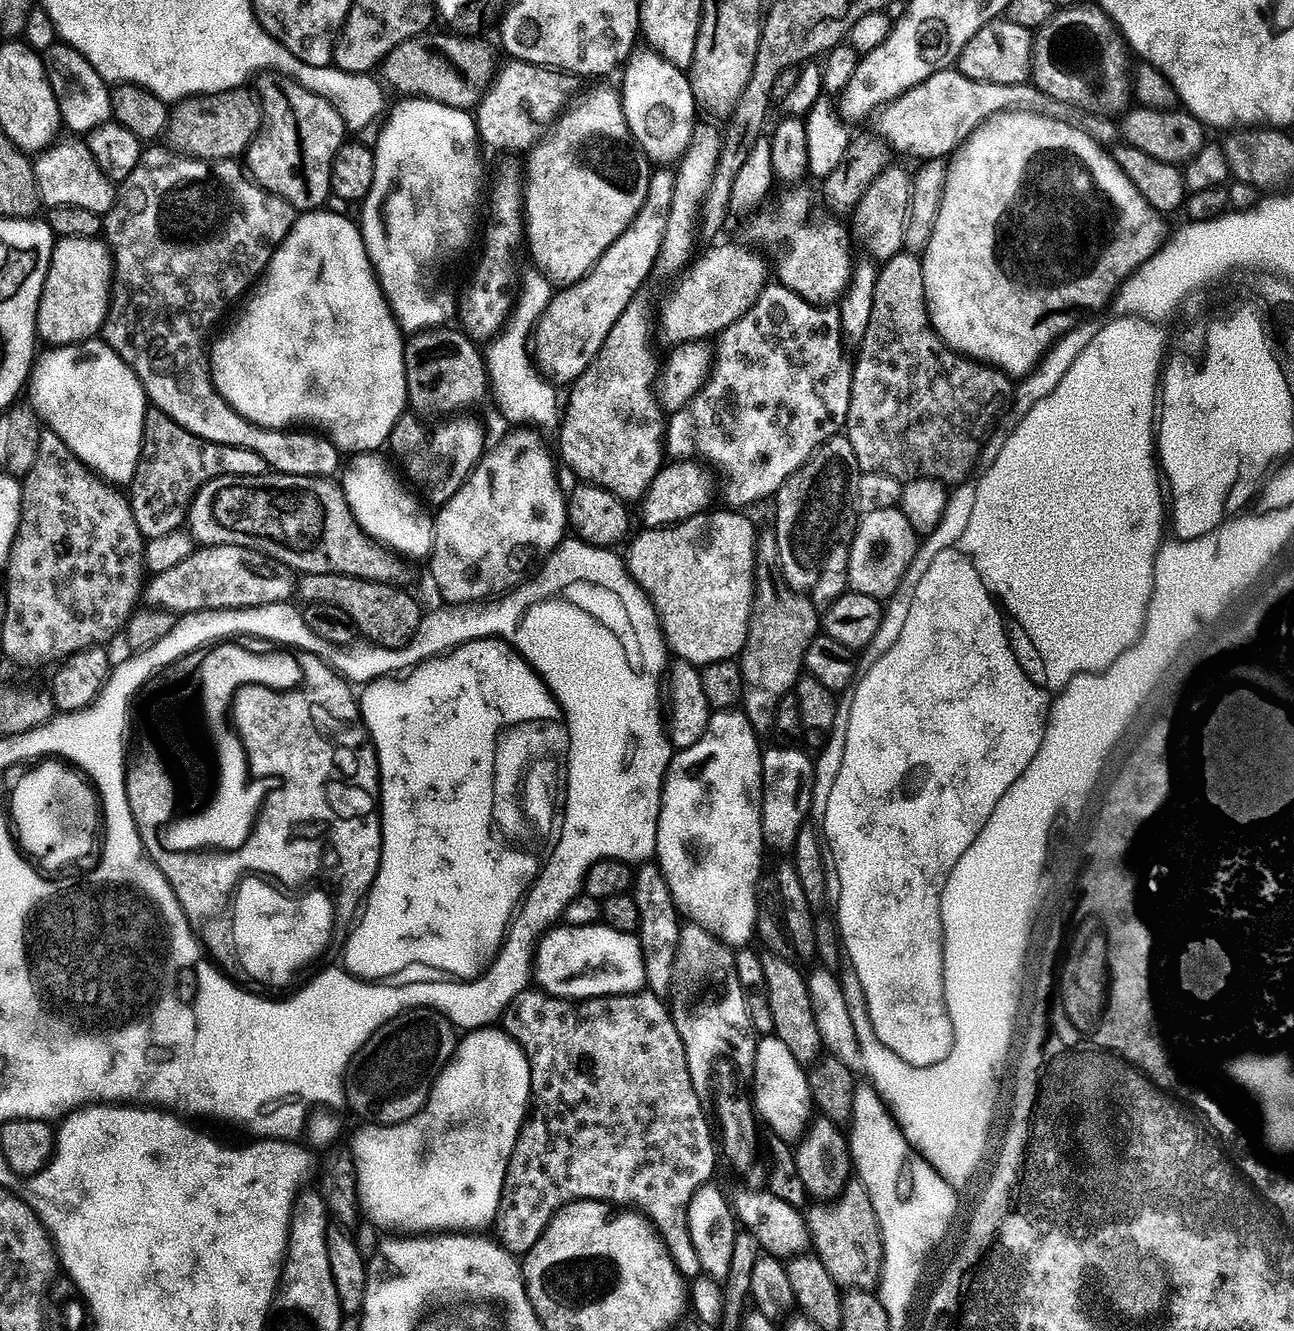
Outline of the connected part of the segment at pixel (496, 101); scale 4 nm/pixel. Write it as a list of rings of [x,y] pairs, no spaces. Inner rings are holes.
[[[512,60],[508,64],[493,81],[474,119],[478,135],[487,147],[489,144],[504,152],[528,154],[545,139],[544,131],[548,132],[561,119],[566,76],[559,70],[539,68],[536,64],[527,64],[525,60]]]

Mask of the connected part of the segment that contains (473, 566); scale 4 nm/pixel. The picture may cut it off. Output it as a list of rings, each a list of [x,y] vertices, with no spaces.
[[[512,430],[512,433],[493,452],[492,449],[485,451],[484,457],[476,465],[472,475],[468,477],[467,482],[462,486],[462,490],[458,490],[458,494],[454,494],[454,498],[450,498],[450,502],[437,511],[440,513],[435,513],[430,563],[432,563],[432,576],[436,579],[437,586],[440,587],[440,596],[444,599],[441,601],[445,605],[467,606],[469,604],[488,602],[494,598],[494,590],[496,590],[496,598],[503,597],[511,592],[513,588],[518,588],[525,583],[543,565],[544,561],[564,543],[566,533],[570,528],[566,492],[560,489],[560,480],[556,477],[556,464],[552,461],[551,454],[548,453],[548,444],[536,432],[539,431]]]

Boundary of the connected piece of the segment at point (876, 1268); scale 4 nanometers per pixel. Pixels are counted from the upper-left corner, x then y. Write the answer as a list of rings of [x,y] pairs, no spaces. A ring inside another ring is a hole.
[[[852,1182],[844,1189],[843,1196],[839,1197],[831,1206],[816,1206],[820,1208],[807,1209],[806,1219],[808,1221],[808,1231],[810,1233],[811,1243],[814,1245],[814,1252],[816,1248],[818,1260],[826,1266],[826,1270],[830,1274],[830,1278],[834,1278],[836,1287],[841,1290],[855,1290],[857,1292],[875,1293],[882,1283],[884,1274],[884,1236],[880,1233],[880,1223],[878,1222],[878,1214],[872,1205],[872,1193],[859,1182]]]

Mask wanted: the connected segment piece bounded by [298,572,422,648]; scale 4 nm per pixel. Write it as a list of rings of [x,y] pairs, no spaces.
[[[338,574],[304,576],[298,584],[299,599],[308,604],[329,604],[352,619],[352,624],[377,648],[407,648],[418,634],[422,611],[420,604],[403,587],[379,584]]]

